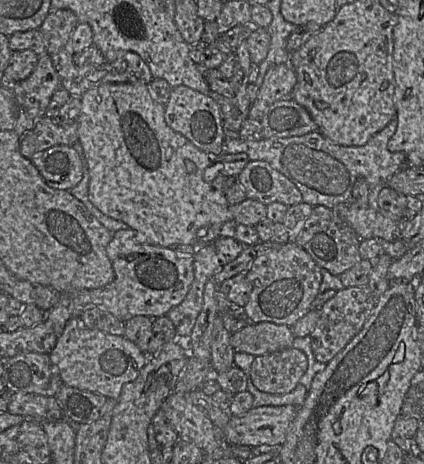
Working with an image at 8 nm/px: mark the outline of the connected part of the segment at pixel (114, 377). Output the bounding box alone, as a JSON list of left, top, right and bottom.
[49,318,148,399]

